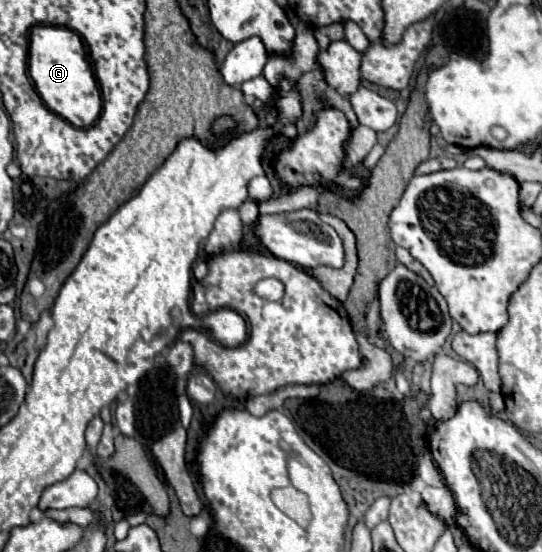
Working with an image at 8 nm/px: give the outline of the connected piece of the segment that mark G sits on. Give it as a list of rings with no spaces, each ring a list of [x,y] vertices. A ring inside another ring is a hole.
[[[34,26],[28,48],[28,74],[44,104],[78,128],[90,126],[102,108],[102,96],[80,36],[62,26]]]

